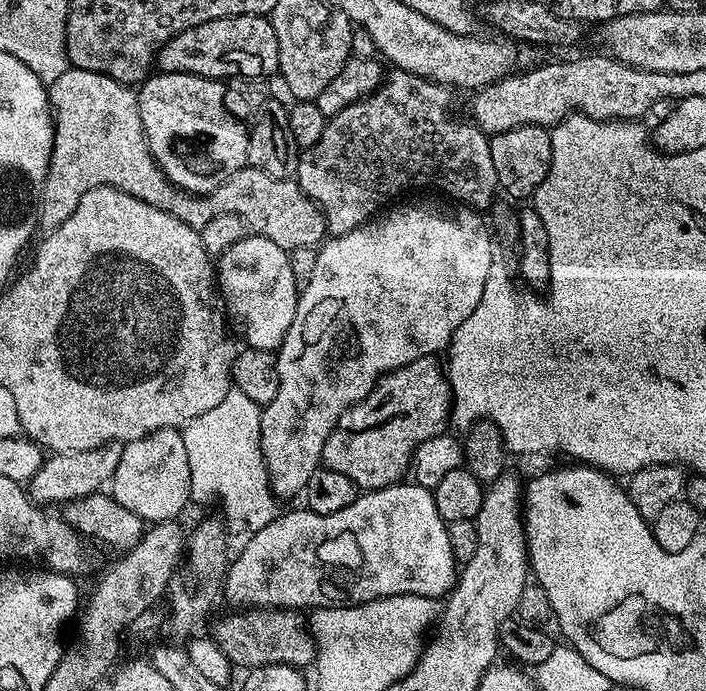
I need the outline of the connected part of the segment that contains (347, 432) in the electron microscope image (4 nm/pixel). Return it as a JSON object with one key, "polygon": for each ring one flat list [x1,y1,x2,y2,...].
{"polygon":[[427,356,387,372,365,400,347,408,322,446,323,467,346,474,360,490,397,483,409,471,417,446,449,427,452,388,438,361,436,356]]}

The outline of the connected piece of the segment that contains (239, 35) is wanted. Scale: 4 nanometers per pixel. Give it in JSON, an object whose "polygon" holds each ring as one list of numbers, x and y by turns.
{"polygon":[[231,16,202,22,172,36,158,53,160,72,185,72,221,82,227,81,227,76,268,78,279,71,279,66,278,38,268,16]]}

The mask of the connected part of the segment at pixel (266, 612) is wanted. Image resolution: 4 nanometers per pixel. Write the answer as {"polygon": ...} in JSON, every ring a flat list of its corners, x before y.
{"polygon":[[249,608,241,616,224,616,210,631,210,639,226,654,237,669,264,668,267,664,285,664,307,669,315,661,316,643,308,630,305,613,290,608]]}

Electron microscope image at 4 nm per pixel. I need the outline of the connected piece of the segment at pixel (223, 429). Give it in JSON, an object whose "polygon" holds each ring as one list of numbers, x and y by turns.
{"polygon":[[233,390,218,402,218,406,206,410,206,414,198,414,198,418,182,428,186,462,190,464,190,497,200,504,217,500,224,526,232,534,262,530,262,526,278,515,278,498,268,484,268,471,262,454,261,411,261,405,250,402,246,394]]}

